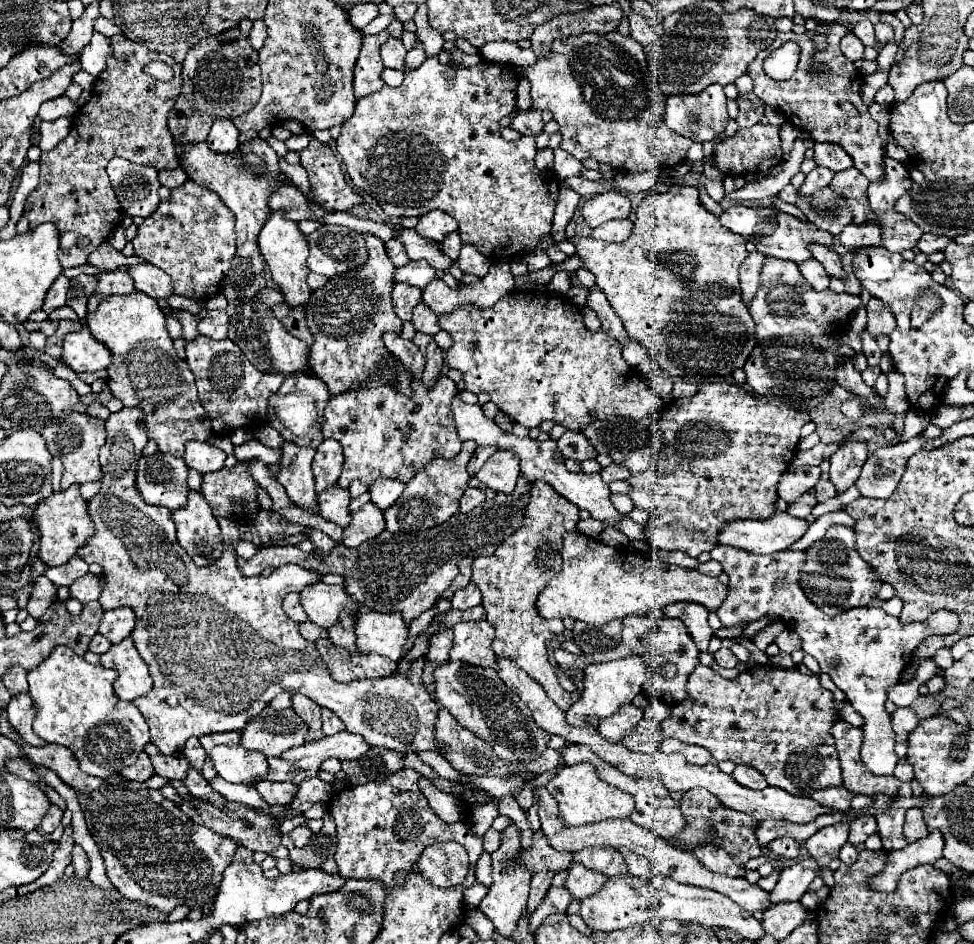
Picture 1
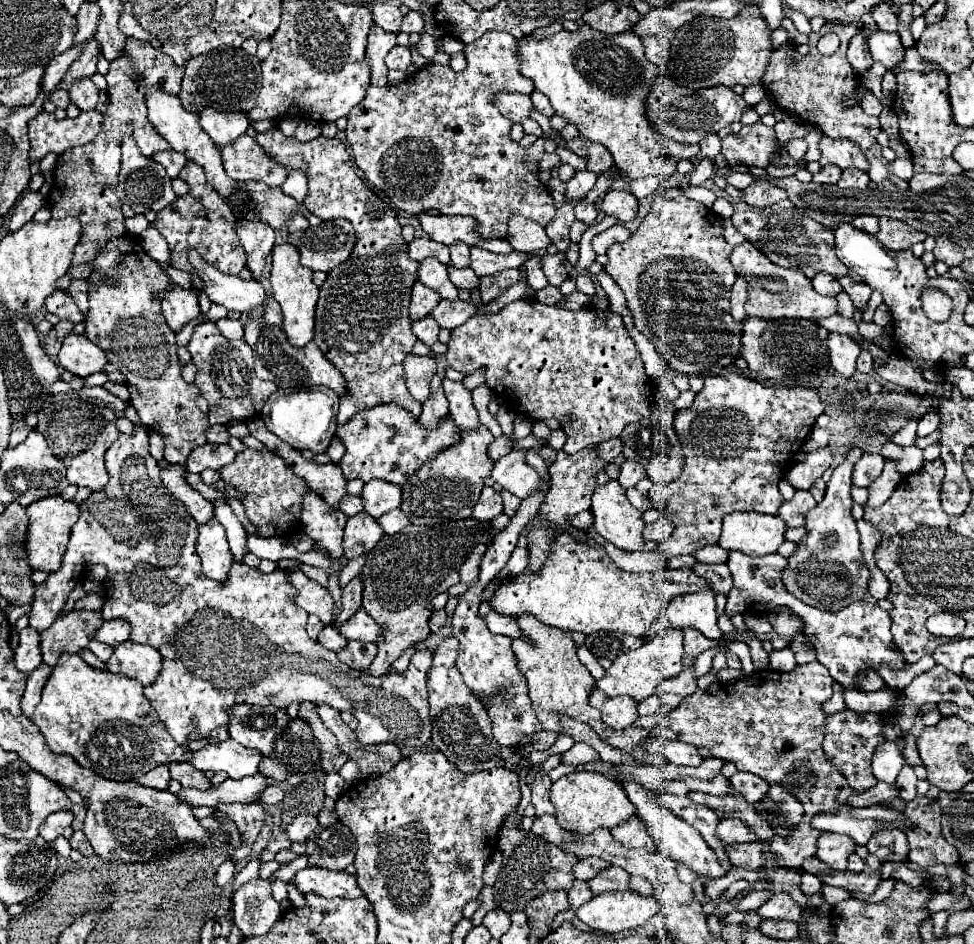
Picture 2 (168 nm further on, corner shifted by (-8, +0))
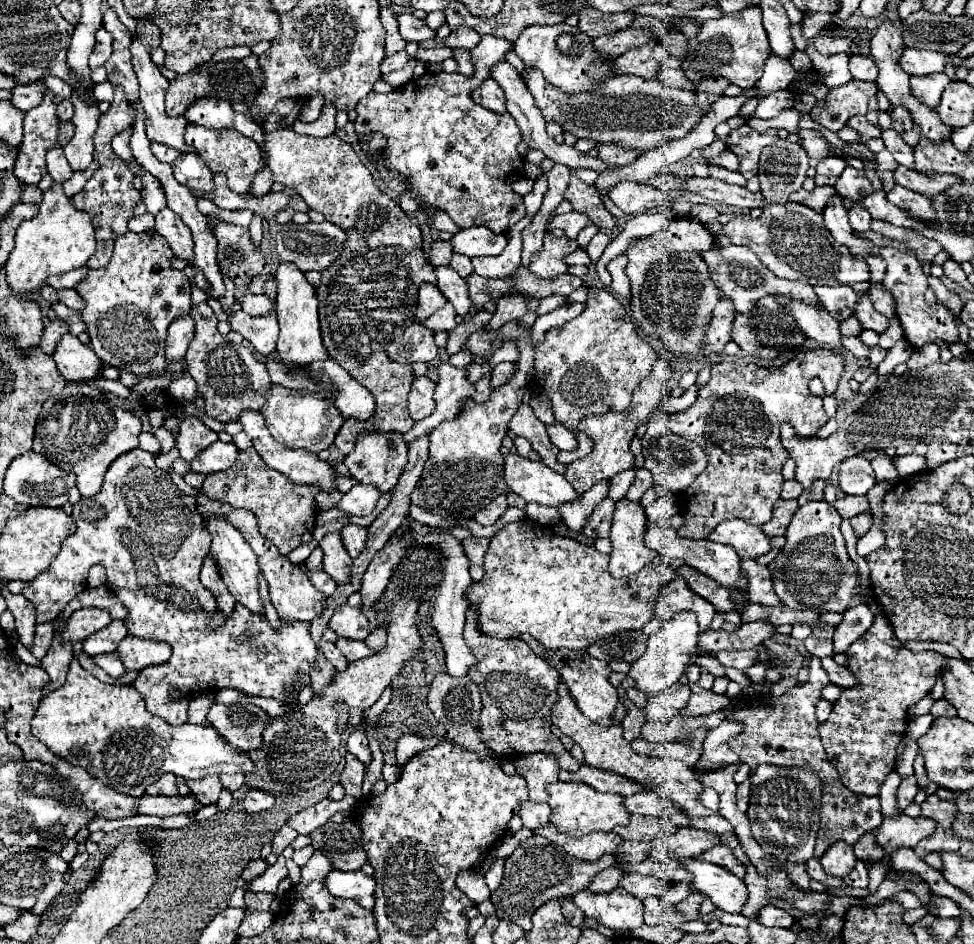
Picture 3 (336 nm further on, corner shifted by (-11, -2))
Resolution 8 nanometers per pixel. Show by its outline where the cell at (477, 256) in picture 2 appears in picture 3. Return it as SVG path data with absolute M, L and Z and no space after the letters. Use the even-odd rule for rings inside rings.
M510 229L508 233L508 247L498 257L474 257L474 273L480 277L508 277L520 265L520 249L522 249L522 233L520 229Z

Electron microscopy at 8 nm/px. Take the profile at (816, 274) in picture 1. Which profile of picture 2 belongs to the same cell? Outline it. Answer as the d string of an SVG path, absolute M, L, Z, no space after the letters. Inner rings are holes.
M819 273L817 277L813 277L813 279L811 279L811 283L813 283L815 291L817 291L817 293L821 293L821 295L837 297L837 295L843 291L843 287L839 285L839 281L837 281L835 277L829 277L827 273Z

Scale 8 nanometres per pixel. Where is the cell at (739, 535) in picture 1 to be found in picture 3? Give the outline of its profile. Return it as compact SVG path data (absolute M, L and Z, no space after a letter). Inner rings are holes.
M744 519L720 523L712 535L708 535L708 539L734 547L740 557L762 557L772 549L768 535Z

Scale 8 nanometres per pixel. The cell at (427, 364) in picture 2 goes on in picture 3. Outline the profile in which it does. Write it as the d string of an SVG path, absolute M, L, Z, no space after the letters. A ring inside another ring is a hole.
M428 375L414 377L412 391L408 395L408 409L412 419L420 421L434 411L434 389L436 389L436 383Z

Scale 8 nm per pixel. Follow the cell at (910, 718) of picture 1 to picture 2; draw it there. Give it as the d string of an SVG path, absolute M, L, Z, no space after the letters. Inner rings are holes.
M905 735L905 749L903 749L903 757L909 765L917 767L921 765L921 757L917 753L917 745L915 745L915 737L913 735Z

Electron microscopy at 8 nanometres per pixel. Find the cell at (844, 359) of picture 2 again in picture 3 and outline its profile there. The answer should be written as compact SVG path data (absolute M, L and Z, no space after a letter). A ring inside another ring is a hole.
M776 297L776 299L790 309L798 327L808 337L812 337L818 343L824 343L830 349L842 347L840 325L838 325L836 319L832 319L832 315L828 315L828 311L806 305L806 303L800 303L800 301L792 301L792 299L786 299L786 297Z

